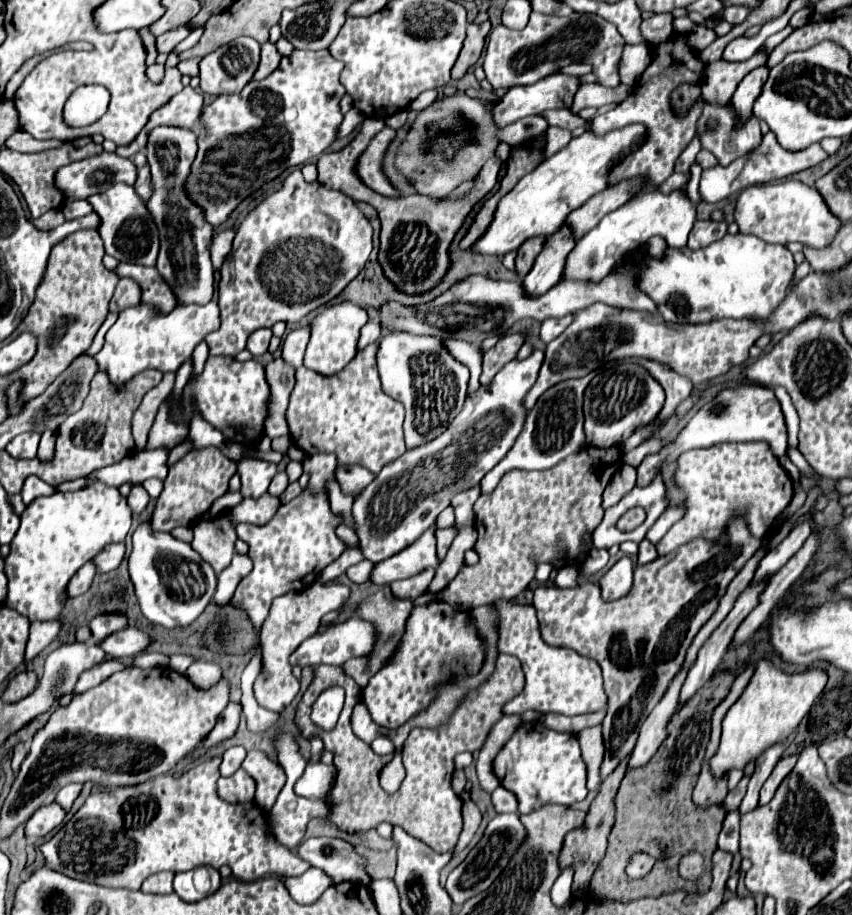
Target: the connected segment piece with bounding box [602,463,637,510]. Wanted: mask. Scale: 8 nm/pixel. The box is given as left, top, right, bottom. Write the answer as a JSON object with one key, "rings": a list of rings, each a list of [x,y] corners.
{"rings":[[[622,463],[620,470],[614,474],[604,494],[602,494],[602,508],[608,510],[612,504],[618,504],[624,494],[628,494],[636,485],[636,468]]]}

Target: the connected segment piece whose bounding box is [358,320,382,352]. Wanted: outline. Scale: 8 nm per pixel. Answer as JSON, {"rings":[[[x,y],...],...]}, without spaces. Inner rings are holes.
{"rings":[[[370,320],[370,322],[368,322],[368,324],[362,328],[362,332],[360,332],[360,340],[358,340],[358,352],[360,352],[360,348],[366,348],[368,344],[376,342],[380,336],[382,336],[382,328],[380,328],[380,324]]]}

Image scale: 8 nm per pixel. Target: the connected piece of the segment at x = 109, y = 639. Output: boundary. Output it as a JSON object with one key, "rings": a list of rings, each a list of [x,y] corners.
{"rings":[[[126,626],[124,630],[114,632],[114,636],[106,636],[100,648],[112,658],[126,658],[126,656],[138,654],[148,644],[150,644],[150,636],[146,632],[142,632],[136,626]]]}

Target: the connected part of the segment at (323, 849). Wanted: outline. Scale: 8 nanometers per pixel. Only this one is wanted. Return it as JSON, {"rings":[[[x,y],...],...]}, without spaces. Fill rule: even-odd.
{"rings":[[[308,838],[300,844],[298,854],[302,860],[324,870],[336,884],[360,882],[370,886],[368,860],[356,852],[356,848],[344,838]]]}

